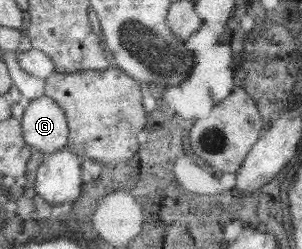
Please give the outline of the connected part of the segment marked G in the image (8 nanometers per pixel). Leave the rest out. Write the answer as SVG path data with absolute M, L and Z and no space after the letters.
M46 95L26 101L21 119L22 136L27 145L46 155L67 146L68 123L57 102Z

